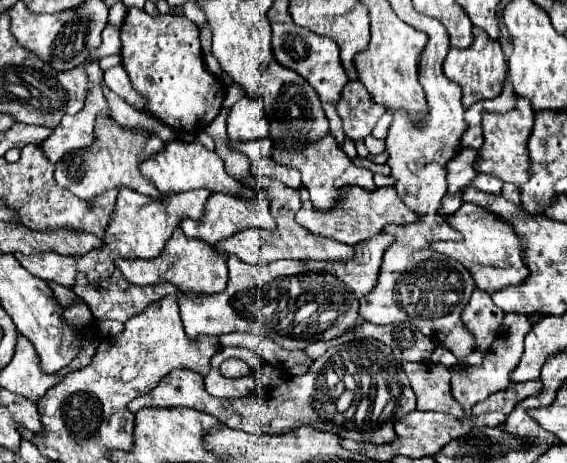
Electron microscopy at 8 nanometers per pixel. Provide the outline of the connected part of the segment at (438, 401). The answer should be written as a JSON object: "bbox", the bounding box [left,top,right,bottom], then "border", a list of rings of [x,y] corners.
{"bbox":[404,362,464,418],"border":[[[404,362],[404,372],[412,382],[412,390],[418,396],[418,410],[446,412],[456,418],[464,418],[460,402],[452,396],[450,374],[446,366],[434,362]]]}

